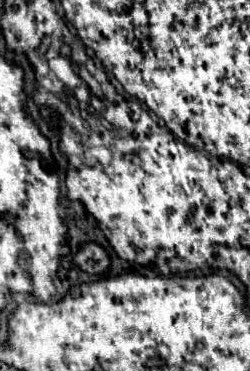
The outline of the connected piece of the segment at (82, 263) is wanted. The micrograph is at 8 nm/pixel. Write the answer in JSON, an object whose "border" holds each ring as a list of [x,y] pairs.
{"border":[[[94,242],[80,246],[80,250],[74,256],[74,262],[82,270],[86,270],[90,274],[106,274],[110,270],[110,256],[108,256],[108,252],[102,246],[94,244]]]}

